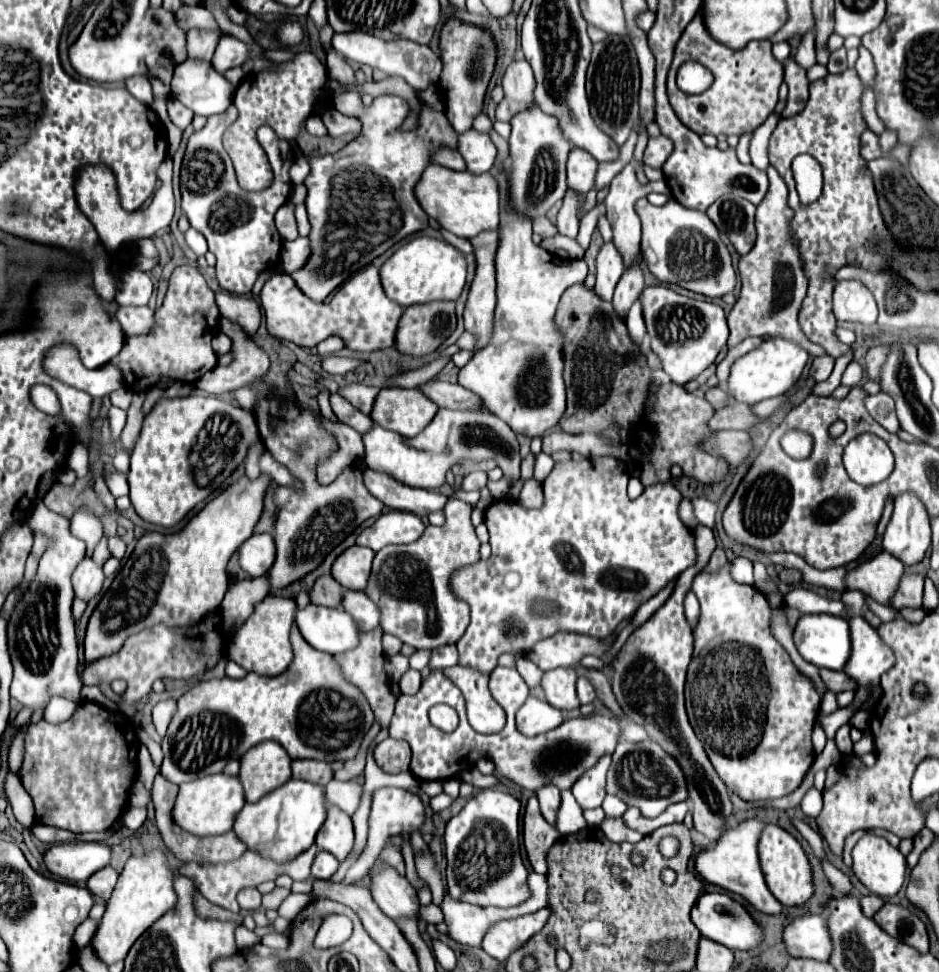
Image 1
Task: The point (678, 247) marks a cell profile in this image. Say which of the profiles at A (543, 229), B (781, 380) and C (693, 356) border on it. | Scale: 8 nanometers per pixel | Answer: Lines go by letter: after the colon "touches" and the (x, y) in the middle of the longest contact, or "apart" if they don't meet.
A: apart
B: apart
C: touches (667, 284)

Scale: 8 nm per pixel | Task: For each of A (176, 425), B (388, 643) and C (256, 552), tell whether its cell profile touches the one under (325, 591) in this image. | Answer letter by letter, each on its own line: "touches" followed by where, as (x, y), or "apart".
A: apart
B: apart
C: apart

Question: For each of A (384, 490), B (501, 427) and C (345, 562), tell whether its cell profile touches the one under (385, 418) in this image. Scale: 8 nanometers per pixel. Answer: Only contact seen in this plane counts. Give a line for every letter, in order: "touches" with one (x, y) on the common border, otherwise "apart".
A: apart
B: touches (392, 430)
C: apart

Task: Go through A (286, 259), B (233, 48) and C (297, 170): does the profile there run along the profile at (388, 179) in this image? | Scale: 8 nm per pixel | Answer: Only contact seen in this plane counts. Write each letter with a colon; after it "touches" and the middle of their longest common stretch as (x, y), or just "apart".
A: touches (305, 258)
B: apart
C: touches (309, 169)

